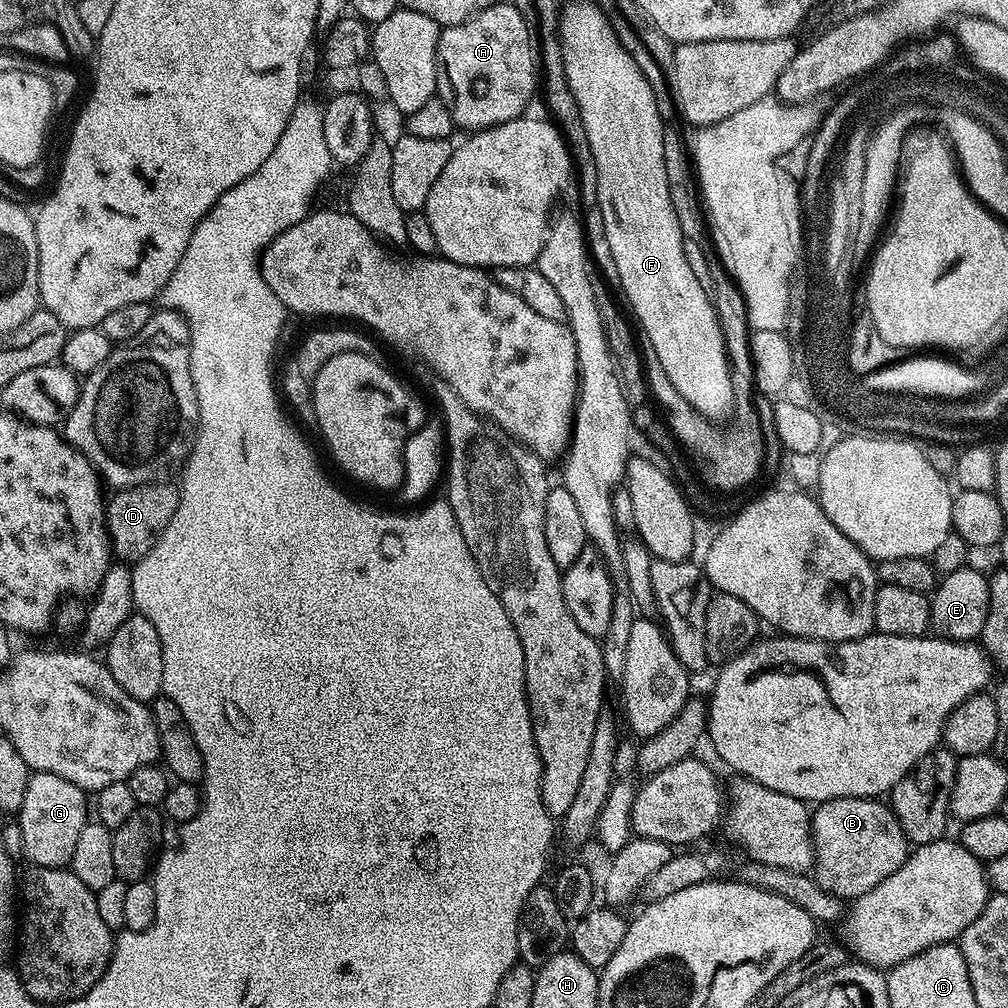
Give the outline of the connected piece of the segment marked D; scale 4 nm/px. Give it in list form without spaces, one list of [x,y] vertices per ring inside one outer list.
[[[157,482],[143,484],[137,488],[122,488],[116,496],[107,501],[104,522],[108,525],[108,539],[112,541],[115,559],[120,562],[135,562],[142,559],[151,550],[162,530],[174,518],[174,510],[178,510],[180,493],[175,483]]]

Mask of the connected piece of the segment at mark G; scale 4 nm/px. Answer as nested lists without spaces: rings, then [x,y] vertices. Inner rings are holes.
[[[53,772],[32,773],[28,779],[26,799],[18,813],[22,841],[25,842],[24,855],[29,865],[68,868],[74,858],[74,846],[89,822],[90,800],[84,789]]]

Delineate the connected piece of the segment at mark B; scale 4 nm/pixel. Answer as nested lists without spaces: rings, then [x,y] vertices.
[[[847,796],[837,800],[825,800],[815,805],[812,817],[812,845],[816,851],[814,878],[822,890],[834,894],[839,900],[851,902],[862,894],[874,890],[878,882],[883,882],[906,862],[910,851],[910,842],[892,812],[883,799],[866,796]]]

